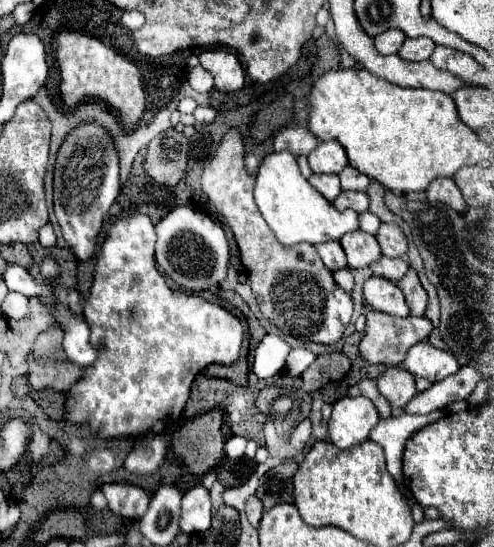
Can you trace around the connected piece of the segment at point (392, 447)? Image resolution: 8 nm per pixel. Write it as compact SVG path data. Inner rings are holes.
M439 410L437 412L429 412L429 414L417 414L417 416L409 416L409 414L397 414L391 418L385 418L381 422L381 426L377 426L377 430L373 430L373 442L377 442L387 458L387 472L397 480L403 482L403 472L401 472L401 456L403 456L403 448L407 438L411 438L417 430L421 430L423 426L435 422L439 416L445 416L445 412Z

